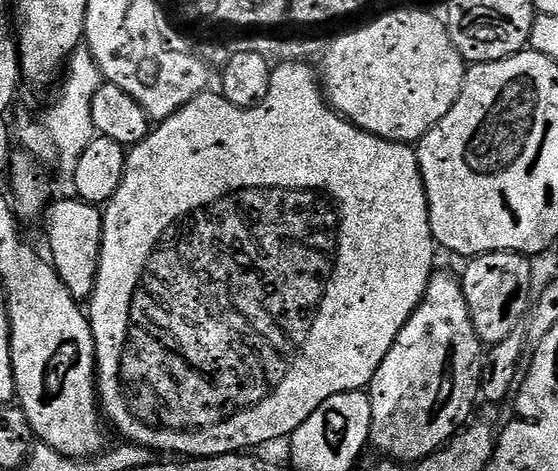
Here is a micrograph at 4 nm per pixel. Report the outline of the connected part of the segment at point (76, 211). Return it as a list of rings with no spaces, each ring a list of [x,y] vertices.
[[[69,195],[65,201],[53,200],[46,210],[43,221],[44,229],[48,232],[49,251],[47,252],[50,254],[58,279],[66,283],[66,291],[70,291],[70,295],[74,295],[76,301],[87,302],[92,296],[98,275],[104,230],[103,212],[97,206]]]

